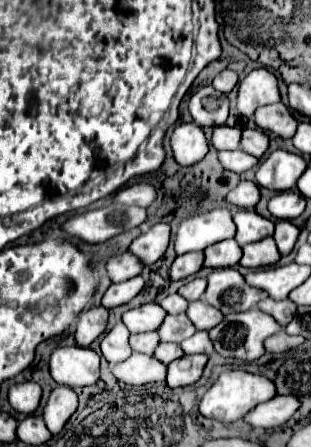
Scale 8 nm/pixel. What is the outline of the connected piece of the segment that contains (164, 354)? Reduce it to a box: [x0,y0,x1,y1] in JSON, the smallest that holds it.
[154,343,184,365]

